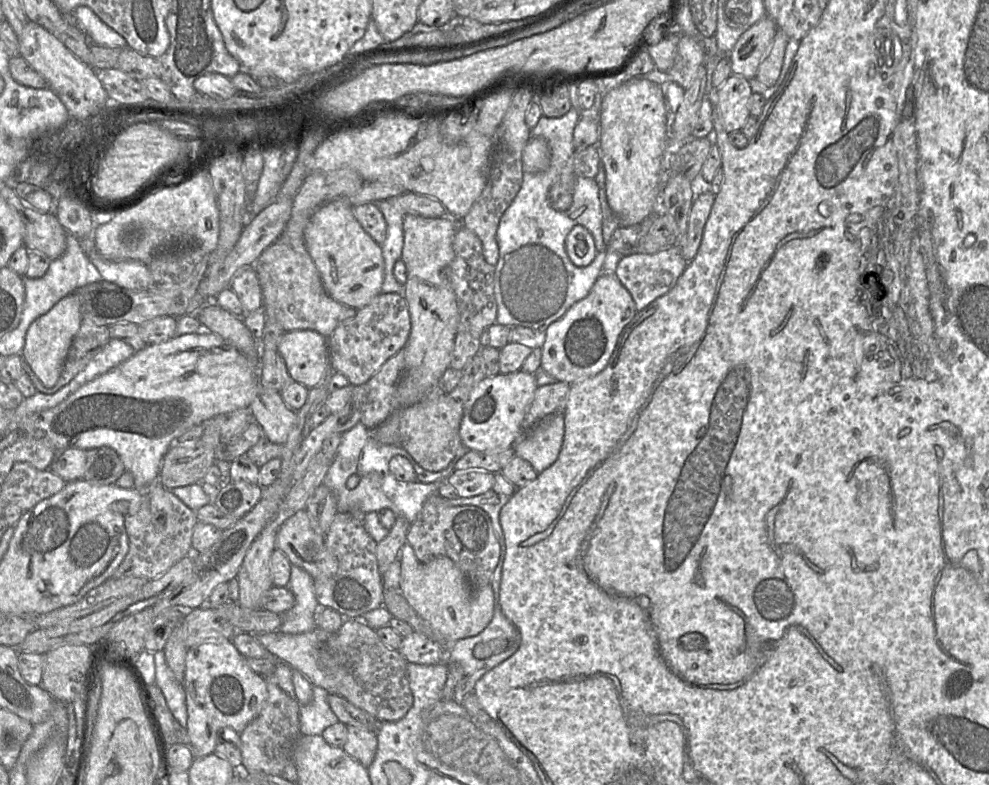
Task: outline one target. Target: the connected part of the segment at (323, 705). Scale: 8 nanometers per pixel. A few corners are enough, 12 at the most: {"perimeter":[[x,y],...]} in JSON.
{"perimeter":[[318,686],[300,708],[301,735],[321,735],[340,722]]}

